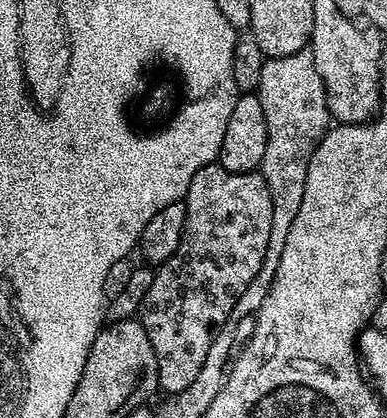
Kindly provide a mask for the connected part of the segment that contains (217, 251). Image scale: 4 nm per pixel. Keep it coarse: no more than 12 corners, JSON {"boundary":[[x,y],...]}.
{"boundary":[[260,172],[192,176],[180,248],[140,309],[158,390],[184,392],[260,272]]}

